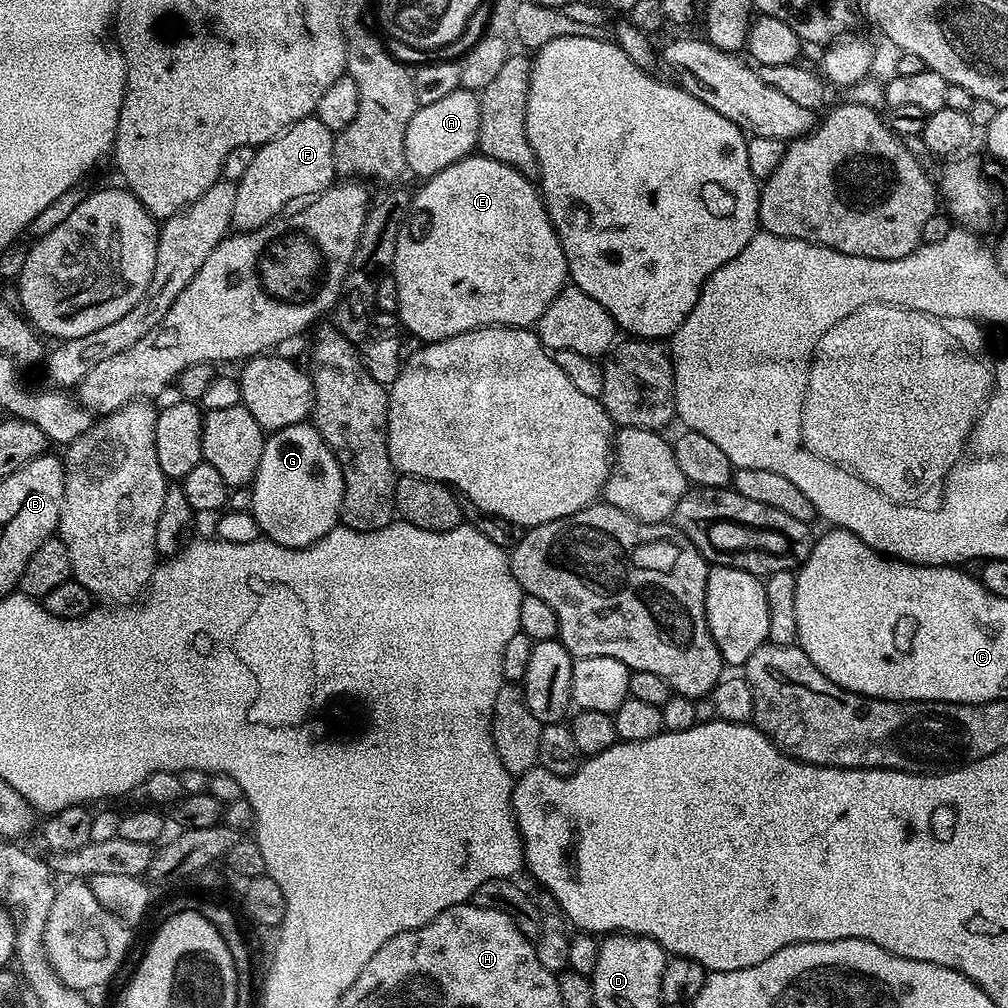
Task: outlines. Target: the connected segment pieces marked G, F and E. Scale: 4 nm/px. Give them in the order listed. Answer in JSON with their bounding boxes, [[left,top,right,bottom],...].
[[250,423,344,548],[233,115,337,229],[394,154,569,342]]

